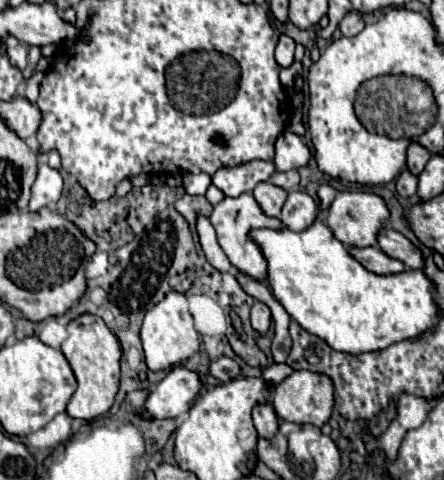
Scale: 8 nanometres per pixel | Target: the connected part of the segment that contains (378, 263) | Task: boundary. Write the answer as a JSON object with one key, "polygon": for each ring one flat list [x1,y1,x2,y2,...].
{"polygon":[[349,248,349,252,371,272,379,274,379,276,387,276,387,274,399,274,405,272,405,264,401,260,389,258,385,256,379,248]]}

